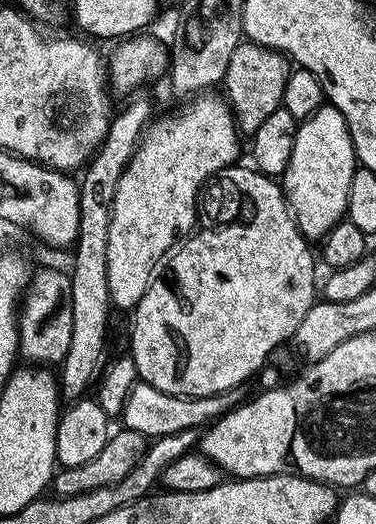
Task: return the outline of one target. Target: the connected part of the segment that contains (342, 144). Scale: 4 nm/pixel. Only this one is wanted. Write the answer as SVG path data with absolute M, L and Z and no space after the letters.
M326 103L319 111L315 111L315 115L298 124L295 151L291 151L291 163L279 184L306 241L320 242L340 221L346 220L347 203L358 168L349 125L335 106Z

